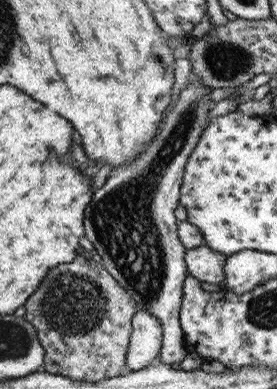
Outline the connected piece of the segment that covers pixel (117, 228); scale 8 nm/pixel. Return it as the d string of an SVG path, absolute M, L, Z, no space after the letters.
M191 75L185 87L179 90L179 99L175 101L171 111L167 113L163 127L161 127L161 131L158 133L158 135L155 136L154 140L148 144L148 147L136 159L133 159L130 163L123 163L121 166L111 169L103 185L100 188L94 190L91 200L88 202L85 210L83 210L84 236L87 238L87 240L89 240L89 242L91 242L95 252L99 254L99 258L101 258L101 266L119 283L119 286L122 286L130 294L130 297L136 301L137 310L145 310L147 314L155 316L155 320L159 322L159 328L161 330L162 336L161 349L160 353L158 354L157 361L172 365L177 365L180 361L182 361L185 357L185 354L187 354L190 350L186 340L184 339L184 334L180 330L178 322L178 313L182 301L182 282L184 281L187 272L184 263L185 248L181 242L179 242L176 233L177 220L173 215L173 210L175 210L175 206L178 204L179 191L181 188L180 184L182 181L183 169L185 163L187 162L187 157L191 154L191 151L197 144L199 135L203 133L202 130L207 124L206 116L215 104L213 101L210 101L208 97L208 94L212 91L212 89L213 88L209 88L208 86L203 86L202 82L199 82L196 76Z

